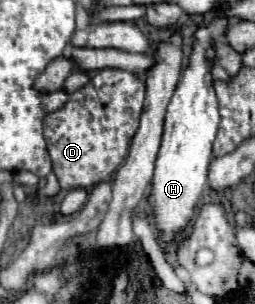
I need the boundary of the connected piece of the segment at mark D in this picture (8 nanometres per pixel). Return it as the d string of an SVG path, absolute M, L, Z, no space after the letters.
M104 68L94 72L86 86L70 94L60 110L44 116L44 138L62 190L96 186L118 170L138 128L144 94L144 82L132 72Z

